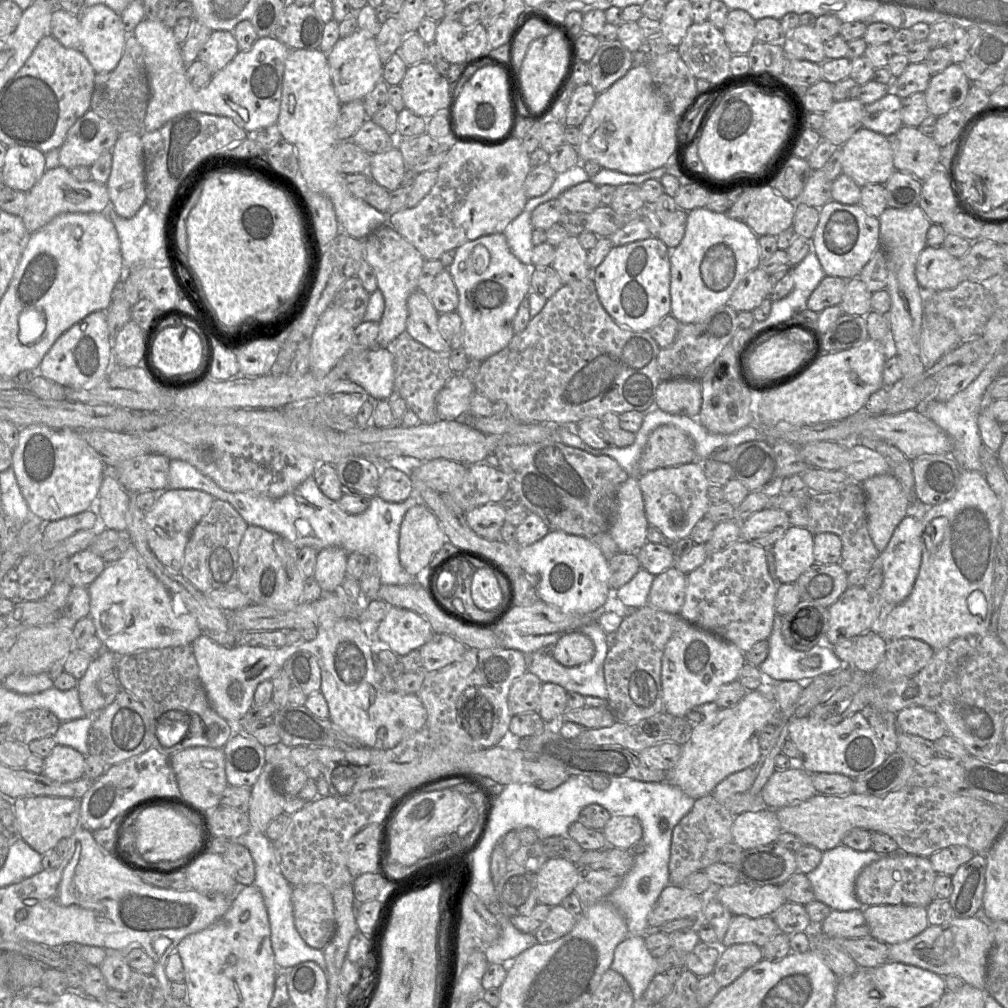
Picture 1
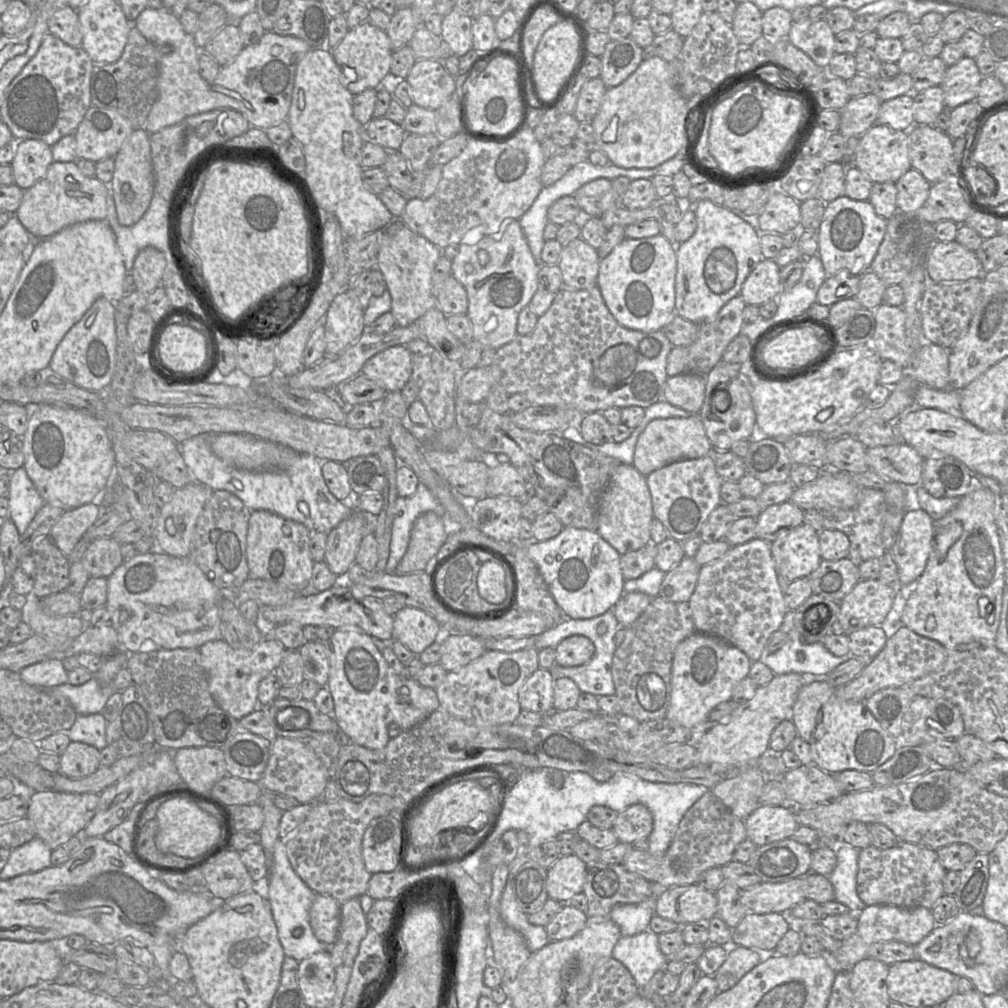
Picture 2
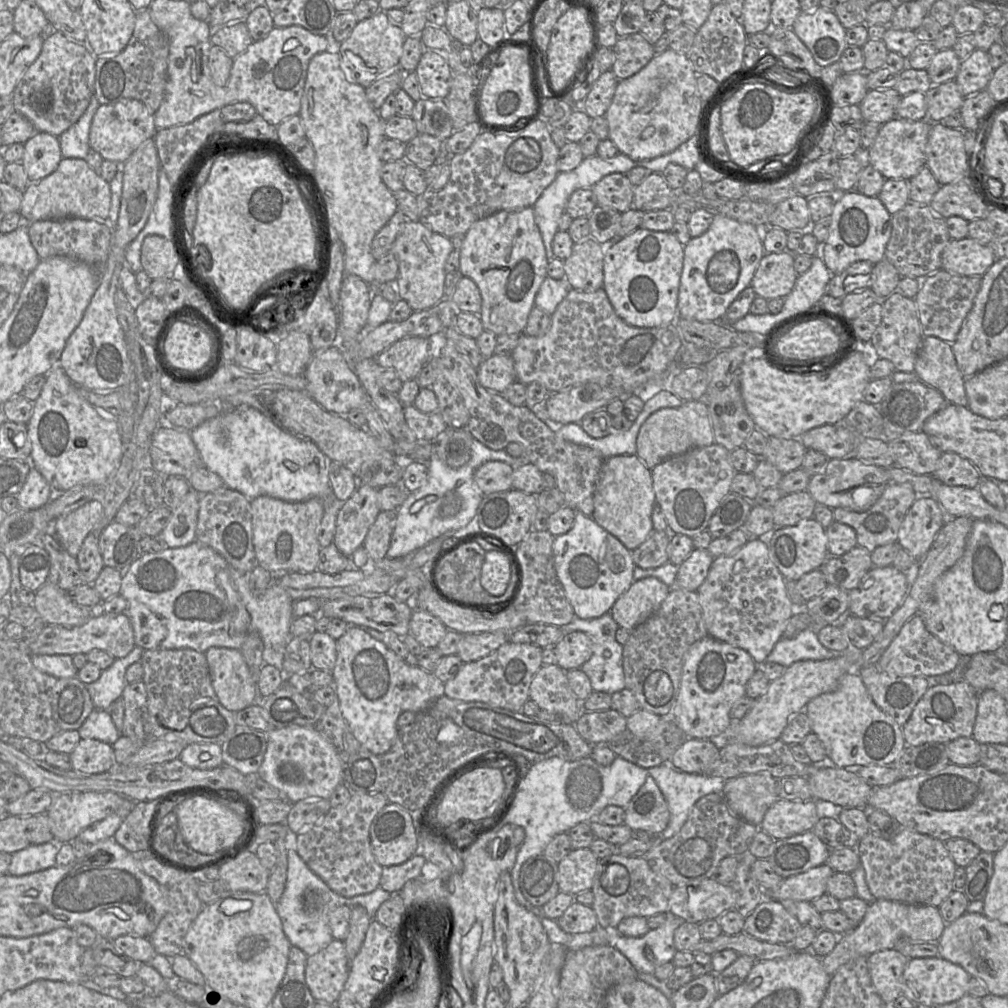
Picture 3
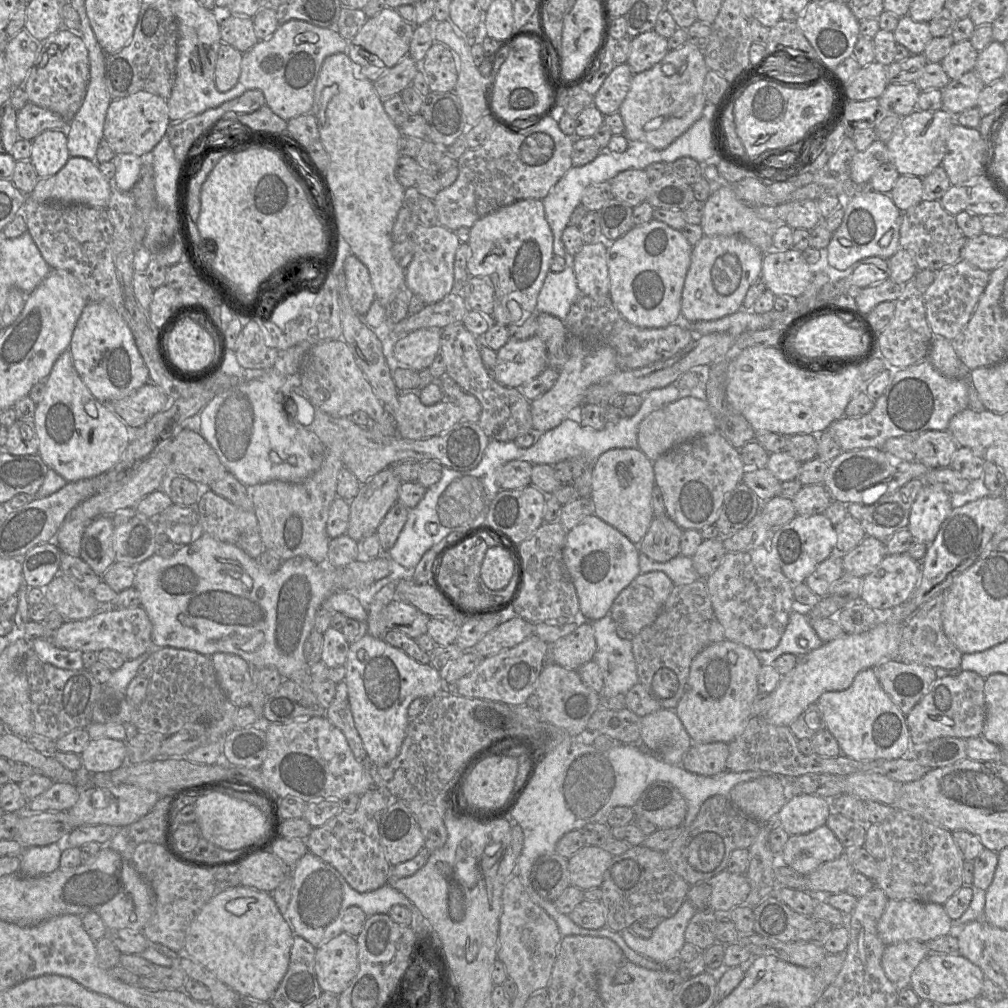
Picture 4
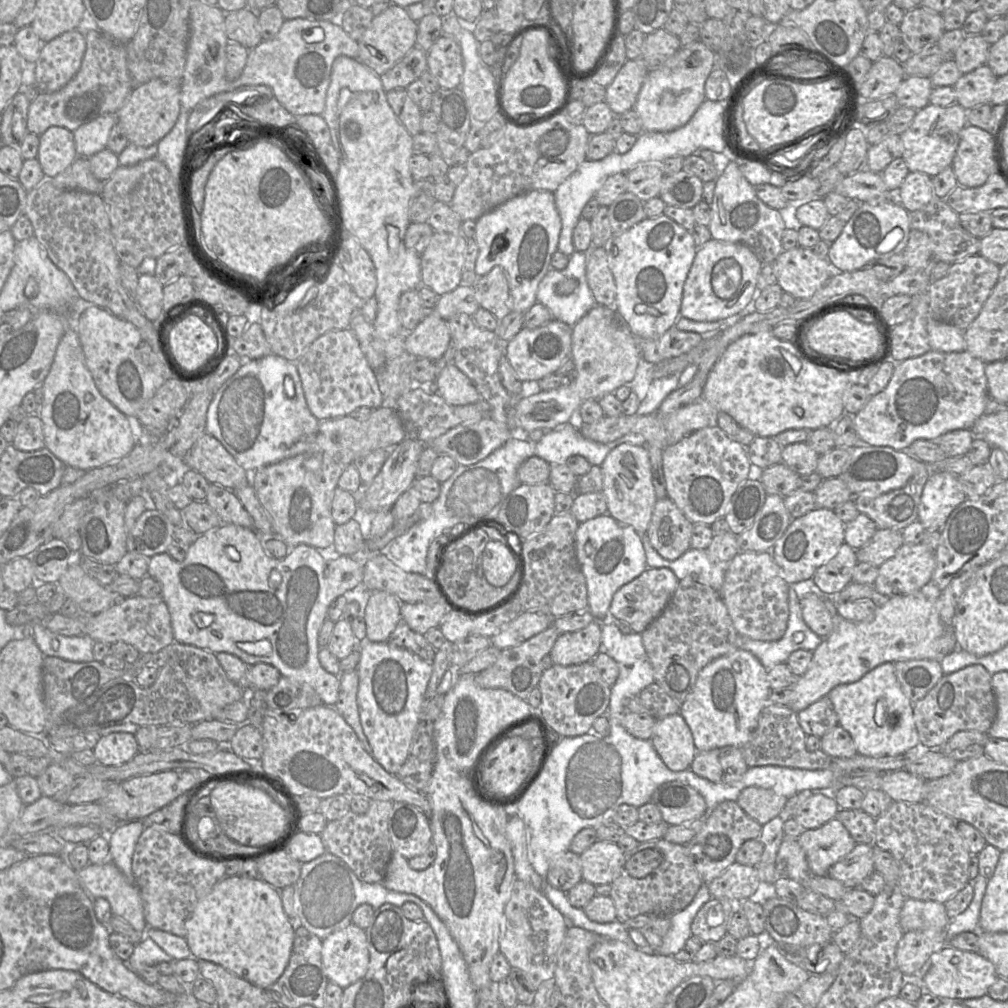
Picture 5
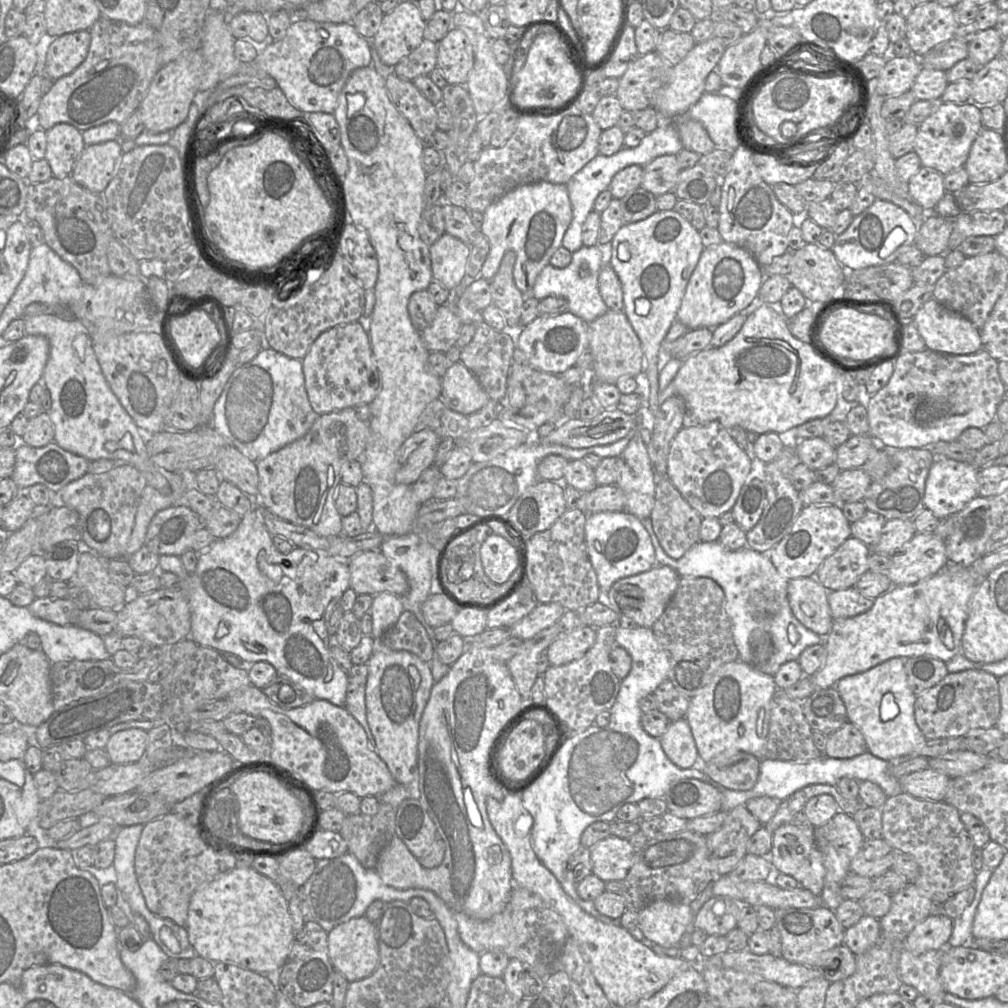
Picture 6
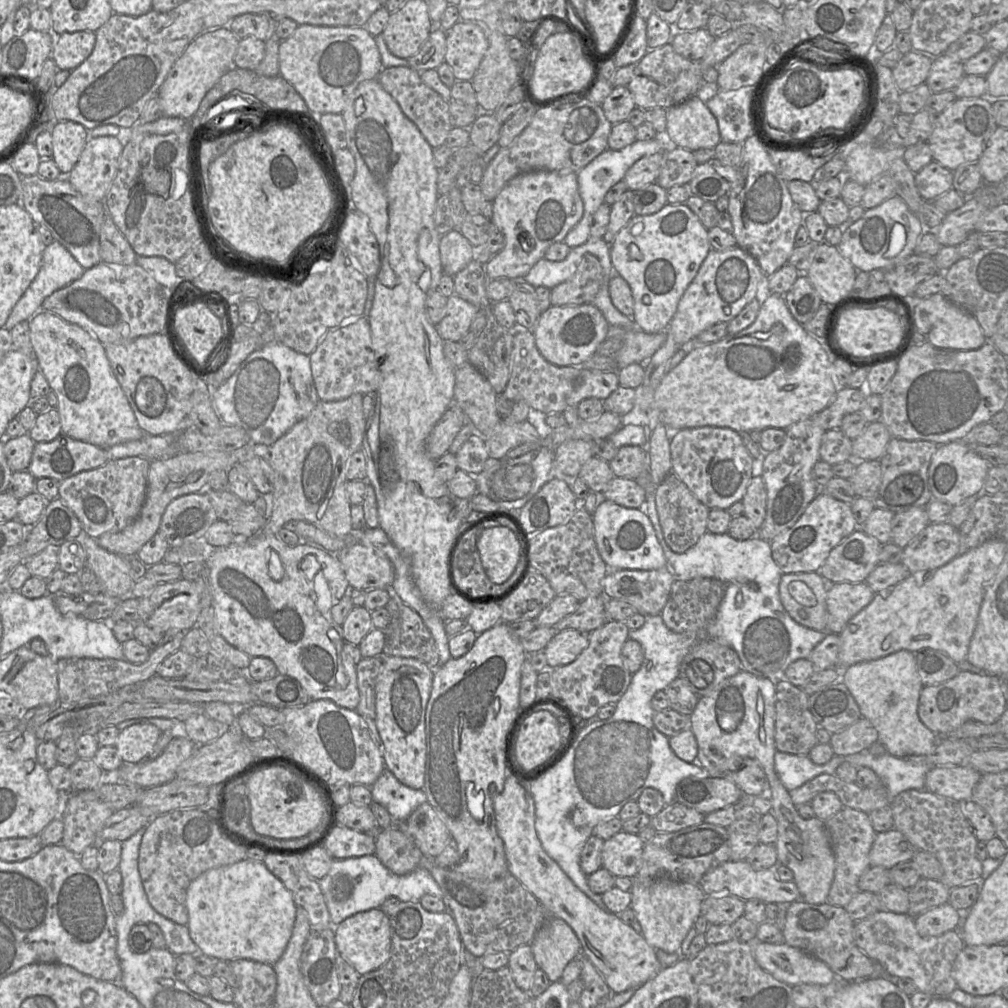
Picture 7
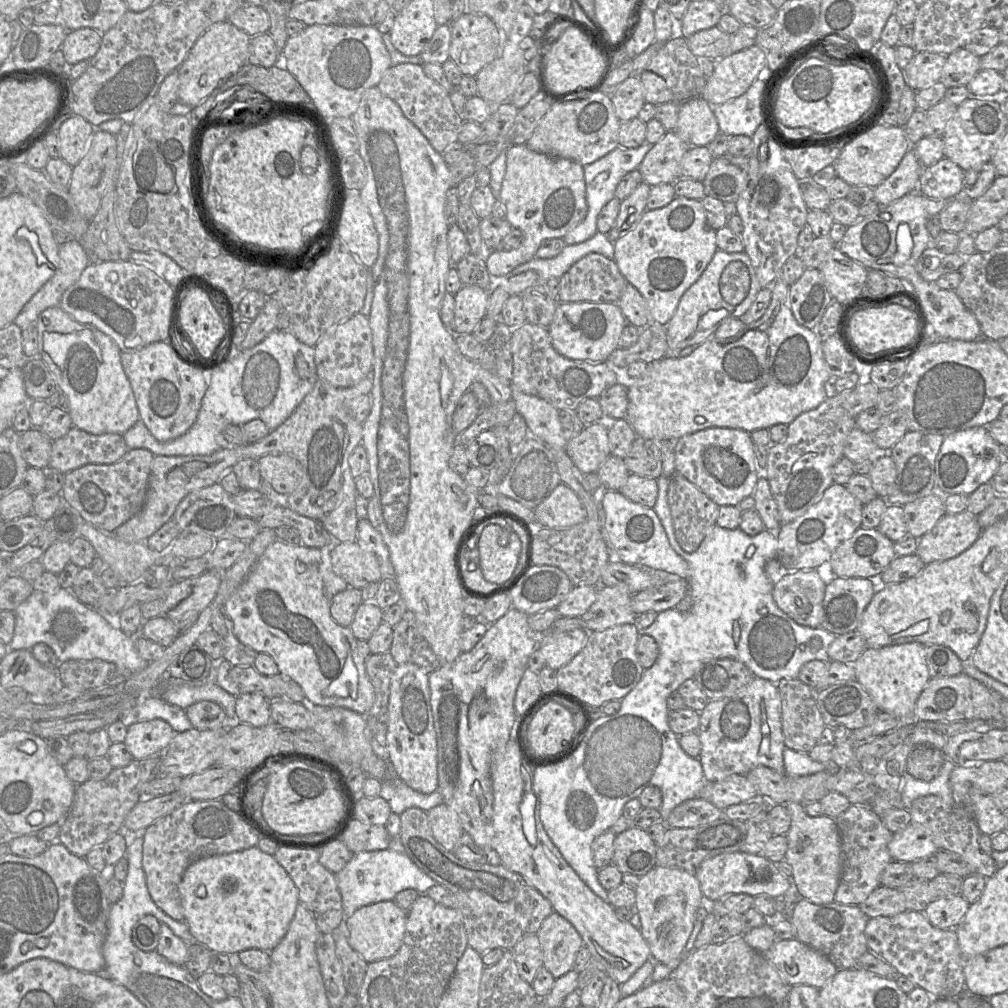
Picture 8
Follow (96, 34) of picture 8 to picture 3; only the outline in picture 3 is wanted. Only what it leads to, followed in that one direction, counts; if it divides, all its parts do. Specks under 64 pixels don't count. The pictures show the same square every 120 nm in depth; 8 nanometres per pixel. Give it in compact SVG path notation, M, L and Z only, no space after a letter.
M59 31L43 35L42 49L17 83L12 100L15 111L25 116L36 131L60 136L78 121L94 94L96 56L89 45L74 42Z

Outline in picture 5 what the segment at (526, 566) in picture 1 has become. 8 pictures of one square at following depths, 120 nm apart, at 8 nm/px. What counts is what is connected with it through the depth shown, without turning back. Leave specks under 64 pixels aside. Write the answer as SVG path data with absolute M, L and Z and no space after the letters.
M609 514L579 523L576 530L576 553L587 584L588 610L596 621L608 621L609 607L615 592L647 569L646 555L641 536L633 527L615 520Z

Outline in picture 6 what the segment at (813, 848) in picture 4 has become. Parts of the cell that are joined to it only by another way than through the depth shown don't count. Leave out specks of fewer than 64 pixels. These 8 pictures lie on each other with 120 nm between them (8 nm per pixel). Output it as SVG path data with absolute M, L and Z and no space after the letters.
M839 810L832 819L814 829L814 839L825 867L824 887L820 898L823 905L834 911L844 900L841 895L841 883L850 873L851 861L861 849L865 838L852 815Z

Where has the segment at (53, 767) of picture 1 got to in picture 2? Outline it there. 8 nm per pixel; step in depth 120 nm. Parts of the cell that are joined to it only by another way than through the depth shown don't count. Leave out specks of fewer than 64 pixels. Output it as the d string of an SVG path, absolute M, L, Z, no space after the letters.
M70 742L60 756L59 773L70 779L88 777L99 769L100 751L82 742Z

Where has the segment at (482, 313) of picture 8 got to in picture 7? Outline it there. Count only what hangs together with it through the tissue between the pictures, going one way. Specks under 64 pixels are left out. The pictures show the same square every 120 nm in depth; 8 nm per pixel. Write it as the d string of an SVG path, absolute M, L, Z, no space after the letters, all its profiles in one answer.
M456 294L448 298L446 314L435 326L443 341L459 342L470 330L479 309Z

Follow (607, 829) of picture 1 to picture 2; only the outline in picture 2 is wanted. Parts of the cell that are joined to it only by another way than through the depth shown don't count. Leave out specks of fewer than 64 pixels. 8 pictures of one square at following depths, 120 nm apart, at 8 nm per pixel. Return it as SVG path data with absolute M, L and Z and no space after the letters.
M633 804L617 815L612 830L619 842L633 844L649 837L653 830L653 816L643 804Z

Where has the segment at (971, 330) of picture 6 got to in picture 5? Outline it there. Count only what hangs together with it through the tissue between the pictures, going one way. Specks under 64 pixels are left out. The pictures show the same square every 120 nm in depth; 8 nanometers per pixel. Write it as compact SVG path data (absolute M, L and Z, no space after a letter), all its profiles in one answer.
M929 309L927 333L931 351L966 351L964 331L965 329L960 329L955 325L932 318Z

